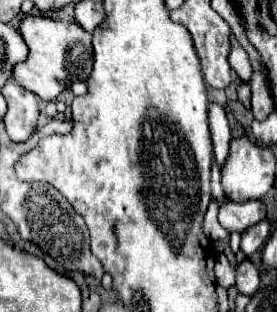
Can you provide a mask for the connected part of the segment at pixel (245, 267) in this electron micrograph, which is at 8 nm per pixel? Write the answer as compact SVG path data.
M245 259L243 263L237 265L237 289L243 295L253 295L259 287L259 269Z

